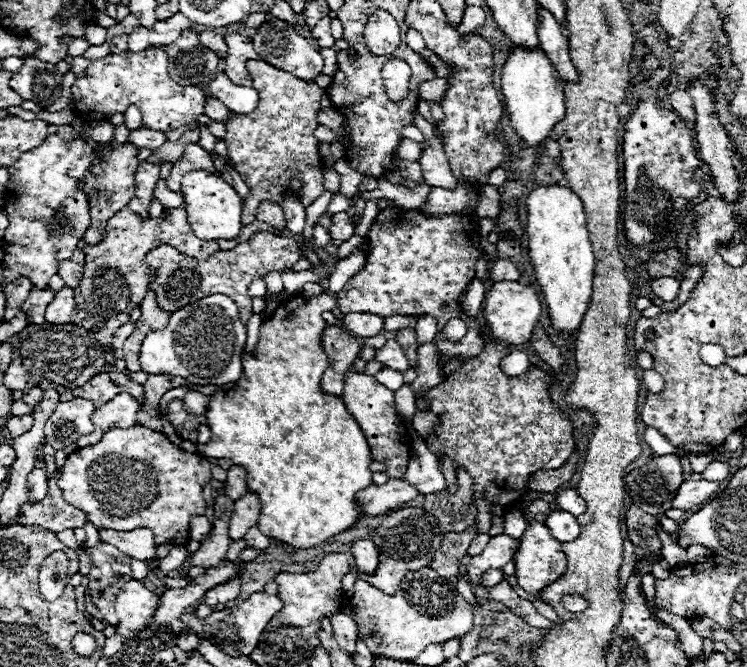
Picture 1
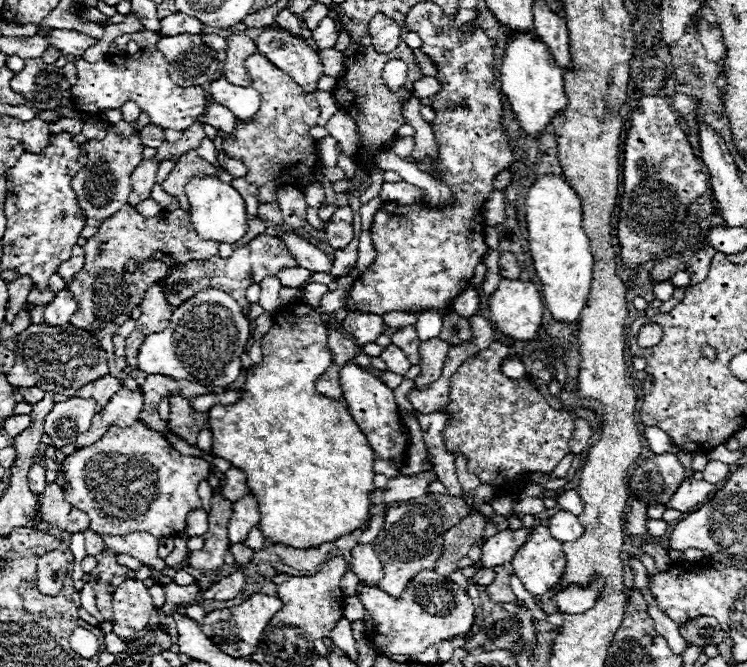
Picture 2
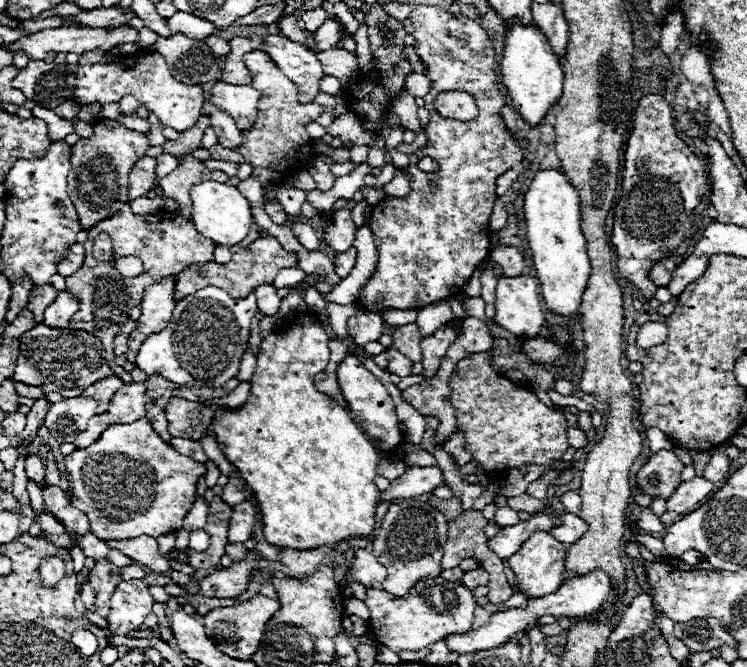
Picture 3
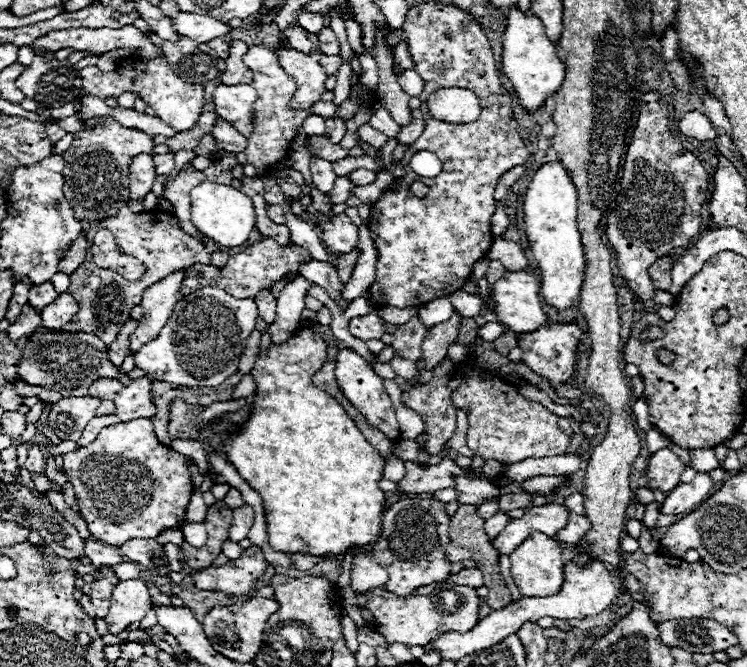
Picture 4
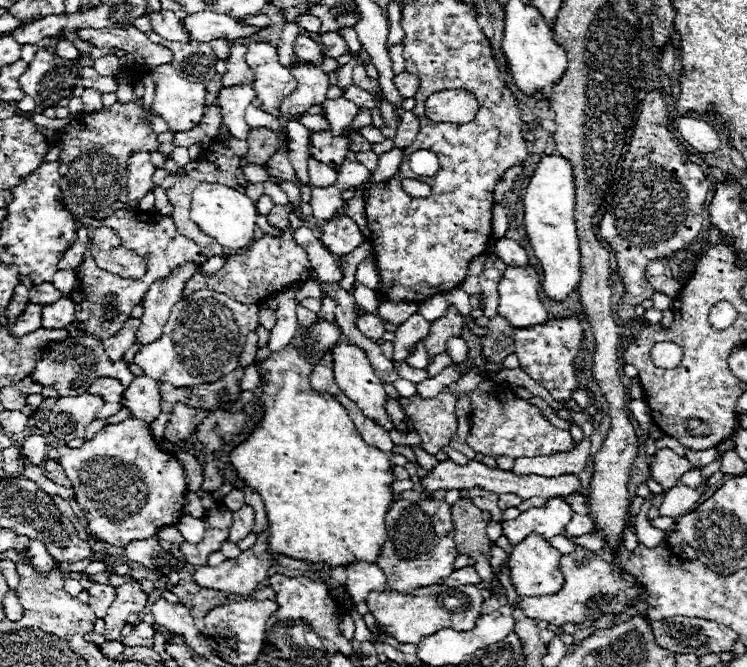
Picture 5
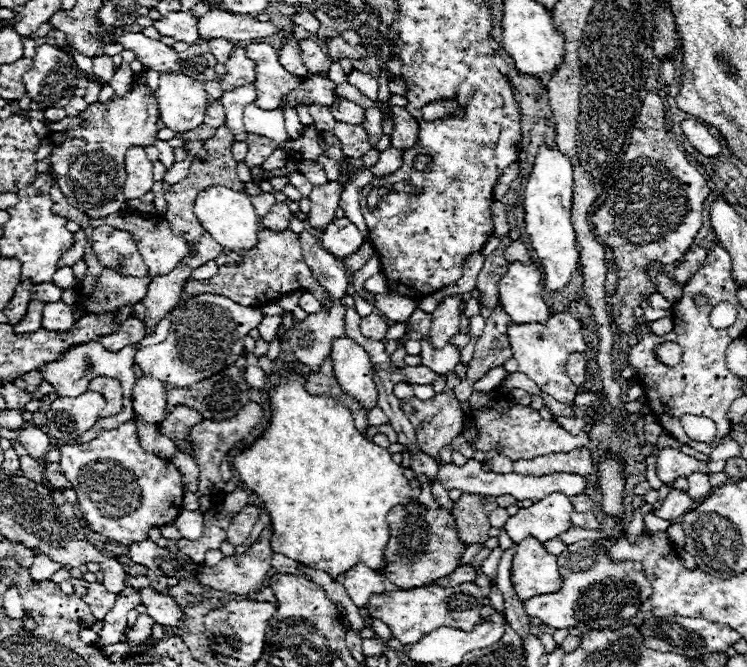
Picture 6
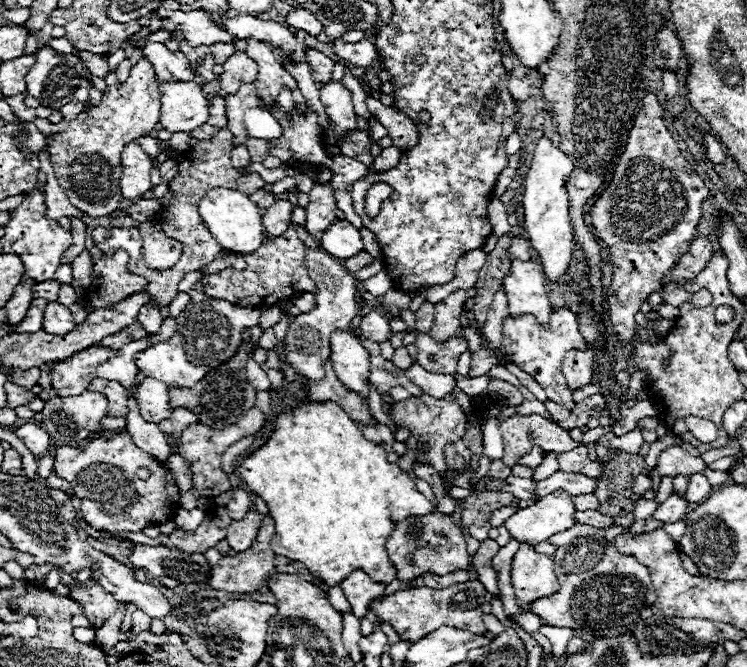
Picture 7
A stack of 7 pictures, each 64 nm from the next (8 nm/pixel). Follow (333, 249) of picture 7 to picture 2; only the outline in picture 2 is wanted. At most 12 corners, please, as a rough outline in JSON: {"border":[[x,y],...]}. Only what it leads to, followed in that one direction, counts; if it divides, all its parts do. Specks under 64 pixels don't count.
{"border":[[338,208],[324,230],[338,250],[354,238],[352,210]]}

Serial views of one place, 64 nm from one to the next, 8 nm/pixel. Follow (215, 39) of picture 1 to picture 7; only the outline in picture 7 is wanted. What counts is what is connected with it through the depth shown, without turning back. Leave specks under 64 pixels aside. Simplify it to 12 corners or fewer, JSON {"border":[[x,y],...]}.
{"border":[[212,44],[216,64],[224,64],[234,54],[234,44]]}

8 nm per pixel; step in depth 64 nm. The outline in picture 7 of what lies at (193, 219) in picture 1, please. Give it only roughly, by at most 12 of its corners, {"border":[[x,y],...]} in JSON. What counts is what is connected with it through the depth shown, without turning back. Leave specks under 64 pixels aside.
{"border":[[230,188],[206,192],[202,222],[224,250],[262,246],[262,212]]}

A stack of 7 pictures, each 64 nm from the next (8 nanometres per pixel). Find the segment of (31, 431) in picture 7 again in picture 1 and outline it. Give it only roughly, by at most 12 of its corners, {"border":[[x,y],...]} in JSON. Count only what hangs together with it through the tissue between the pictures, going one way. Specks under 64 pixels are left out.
{"border":[[34,468],[26,480],[32,502],[48,494],[46,470]]}

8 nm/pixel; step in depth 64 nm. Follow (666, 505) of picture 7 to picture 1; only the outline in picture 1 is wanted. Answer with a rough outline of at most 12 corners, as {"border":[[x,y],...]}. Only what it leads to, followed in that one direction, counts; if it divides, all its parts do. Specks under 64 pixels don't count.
{"border":[[684,480],[672,506],[694,510],[716,496],[720,482]]}

